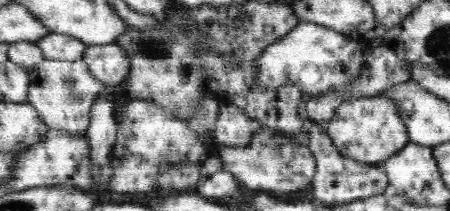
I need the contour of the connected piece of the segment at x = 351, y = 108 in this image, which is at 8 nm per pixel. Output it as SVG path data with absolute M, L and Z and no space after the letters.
M383 95L361 97L342 102L327 122L328 135L345 158L380 165L397 154L409 142L407 125L395 107L395 102Z

